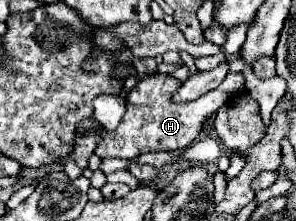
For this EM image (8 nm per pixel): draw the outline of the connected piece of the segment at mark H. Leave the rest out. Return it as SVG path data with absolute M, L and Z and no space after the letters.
M159 73L145 75L141 83L125 95L127 111L117 129L105 131L95 119L87 119L79 123L75 131L87 131L87 129L99 131L99 143L93 151L97 157L135 159L149 151L175 151L175 149L185 151L199 137L201 129L217 113L217 109L223 107L223 103L227 103L231 93L239 93L245 87L245 79L241 73L229 73L227 79L223 79L223 83L217 89L209 91L207 95L201 95L191 103L171 103L175 87L179 87L179 81L171 81Z

